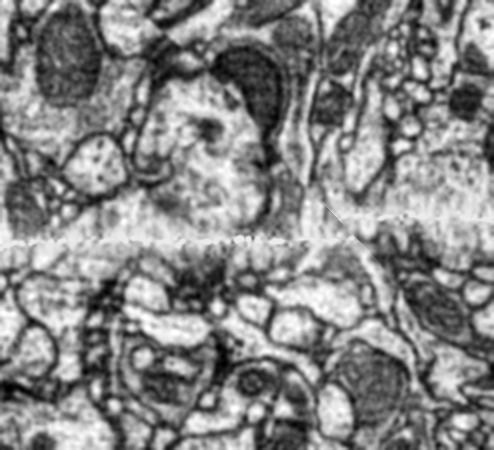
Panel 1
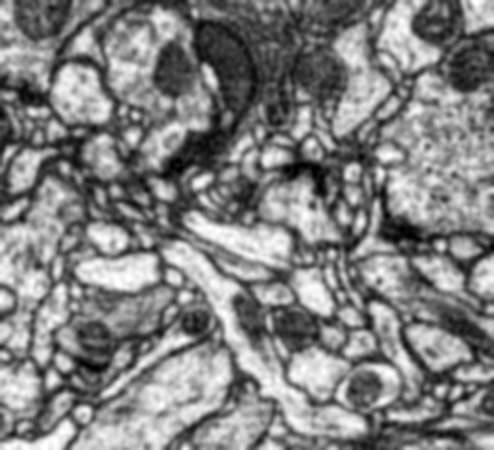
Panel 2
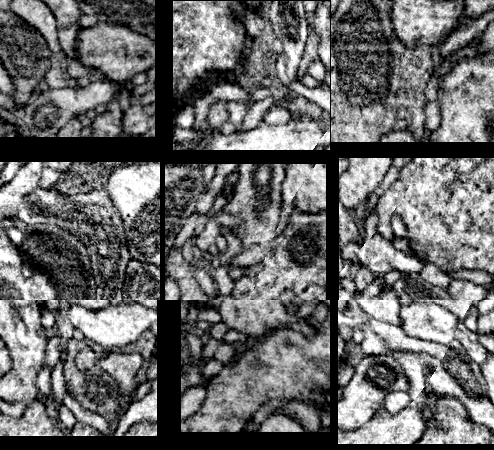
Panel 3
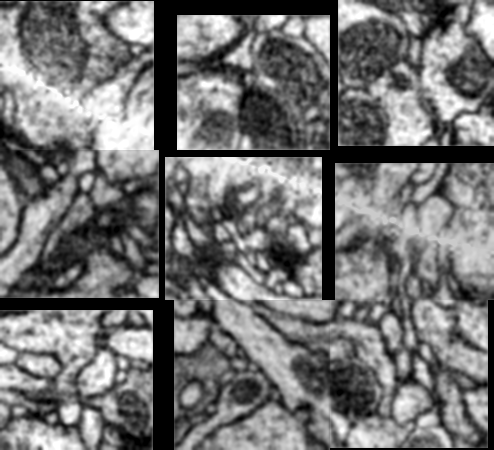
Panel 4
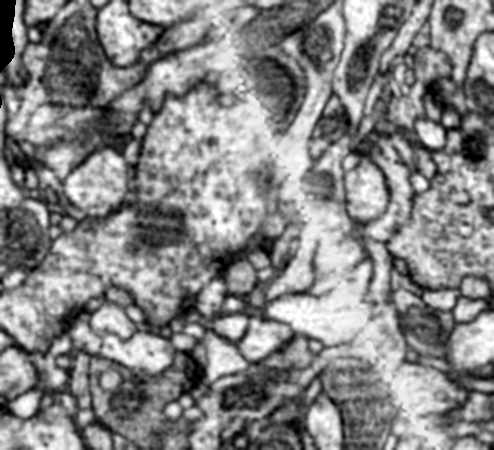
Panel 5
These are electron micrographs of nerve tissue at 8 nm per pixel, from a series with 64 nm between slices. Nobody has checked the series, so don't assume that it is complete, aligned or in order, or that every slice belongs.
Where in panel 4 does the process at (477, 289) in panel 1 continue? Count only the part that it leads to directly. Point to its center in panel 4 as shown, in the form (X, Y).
(479, 326)

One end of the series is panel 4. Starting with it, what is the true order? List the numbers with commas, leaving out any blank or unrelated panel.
4, 2, 3, 1, 5

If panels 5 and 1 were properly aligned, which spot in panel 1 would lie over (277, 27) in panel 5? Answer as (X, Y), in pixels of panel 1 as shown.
(263, 16)

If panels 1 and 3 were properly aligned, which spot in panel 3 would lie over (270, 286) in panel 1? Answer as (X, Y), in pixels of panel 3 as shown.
(231, 142)

